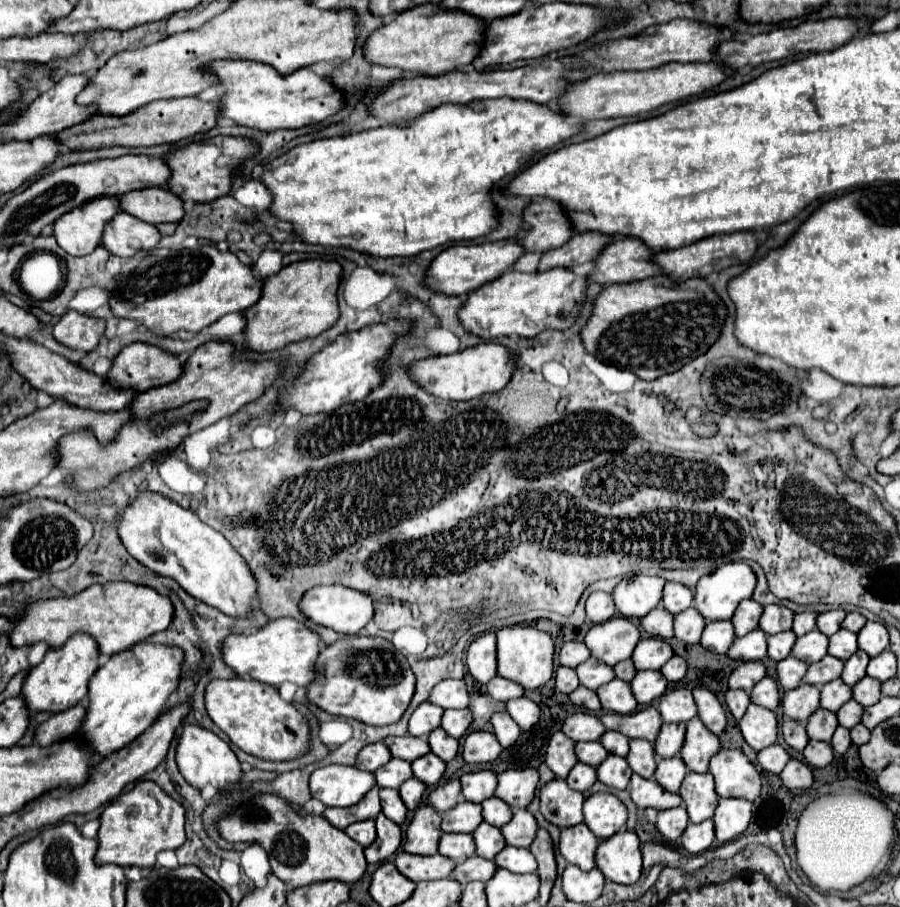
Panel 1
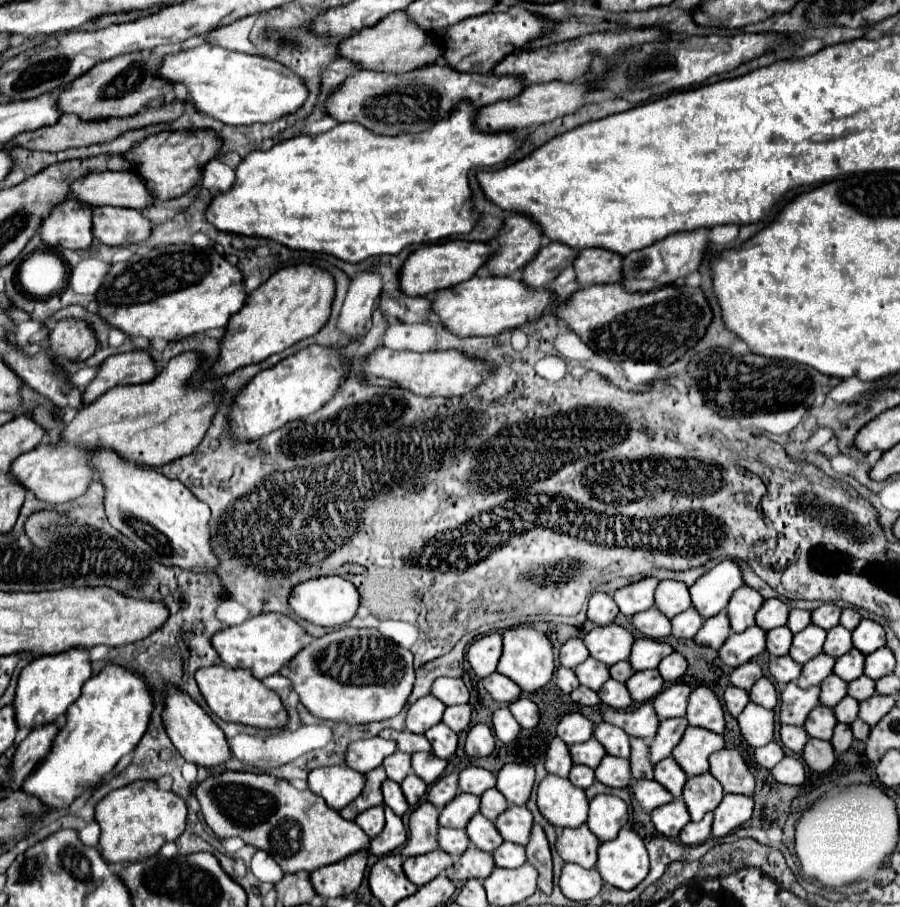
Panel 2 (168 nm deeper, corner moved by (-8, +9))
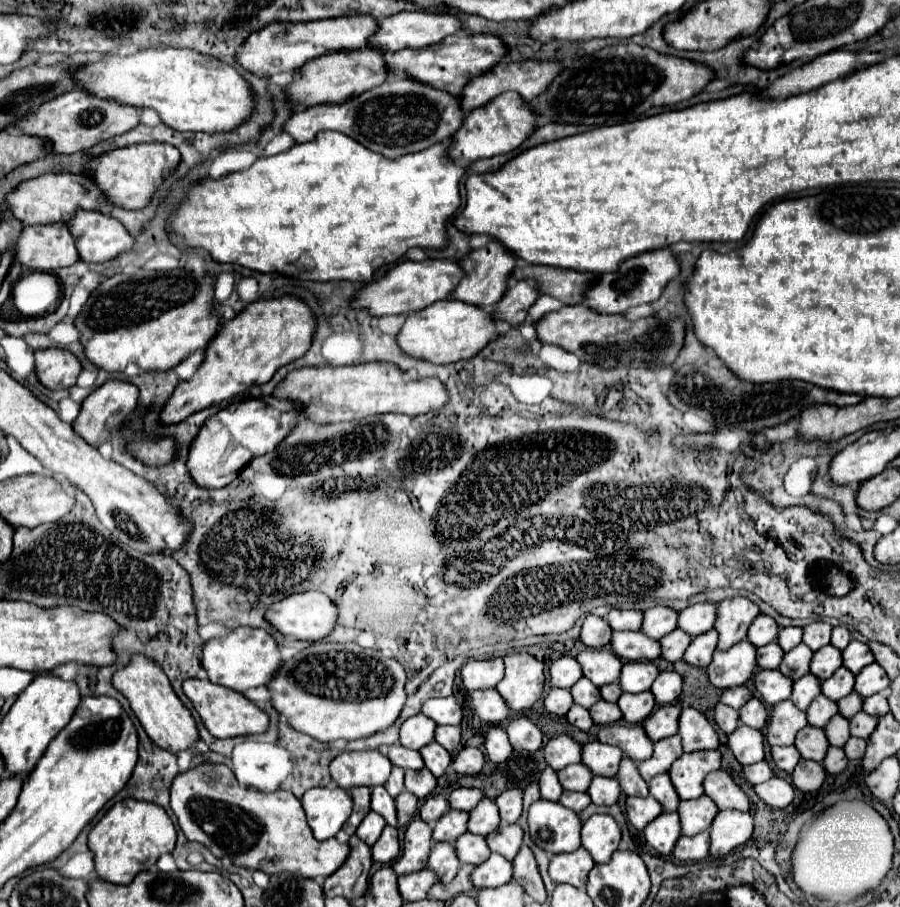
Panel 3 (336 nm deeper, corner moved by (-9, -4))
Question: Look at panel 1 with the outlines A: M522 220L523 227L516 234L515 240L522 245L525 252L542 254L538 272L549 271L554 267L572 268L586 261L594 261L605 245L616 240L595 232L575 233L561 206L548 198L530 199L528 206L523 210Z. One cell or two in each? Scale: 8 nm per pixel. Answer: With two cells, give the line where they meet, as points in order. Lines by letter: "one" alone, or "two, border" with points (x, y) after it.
A: two, border (574, 233), (560, 246), (549, 248), (542, 254)

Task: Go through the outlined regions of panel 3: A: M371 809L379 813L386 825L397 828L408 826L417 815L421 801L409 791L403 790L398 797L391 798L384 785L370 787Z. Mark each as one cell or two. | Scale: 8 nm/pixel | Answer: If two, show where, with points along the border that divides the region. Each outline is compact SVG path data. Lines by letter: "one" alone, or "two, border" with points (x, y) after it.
A: two, border (394, 798), (396, 812), (398, 825)

